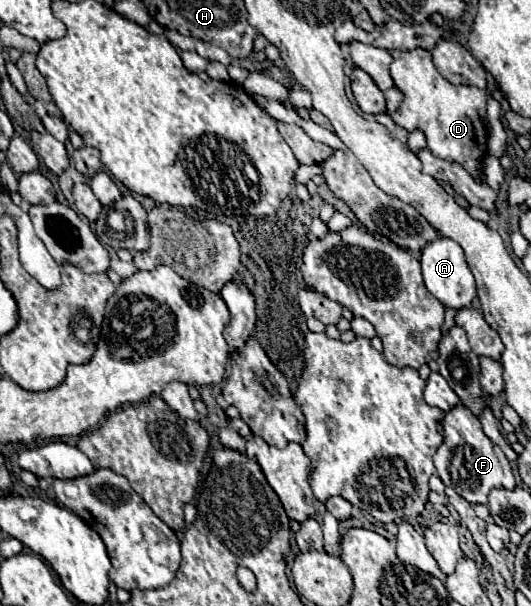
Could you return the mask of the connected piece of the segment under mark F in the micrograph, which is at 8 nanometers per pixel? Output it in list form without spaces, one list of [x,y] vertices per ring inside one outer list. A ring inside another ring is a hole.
[[[457,404],[449,412],[445,412],[443,444],[439,446],[433,460],[435,460],[437,476],[443,480],[443,484],[453,488],[469,504],[487,504],[487,494],[493,486],[501,486],[509,490],[513,490],[515,486],[513,468],[505,458],[503,450],[485,436],[479,418],[463,404]],[[451,464],[455,466],[451,468]]]

